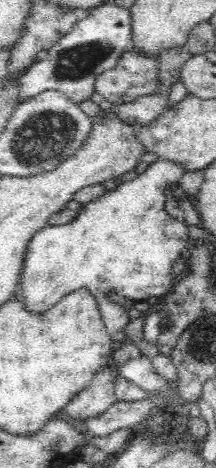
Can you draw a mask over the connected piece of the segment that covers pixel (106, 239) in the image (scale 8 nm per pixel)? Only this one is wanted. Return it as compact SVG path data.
M158 159L136 178L121 182L117 187L103 193L99 199L81 205L74 219L61 225L48 225L33 235L25 256L25 267L17 297L23 295L25 308L32 313L47 312L65 295L78 288L89 288L93 298L99 304L99 310L110 339L116 346L128 343L125 329L131 323L128 311L109 299L115 293L125 300L143 299L150 297L162 298L174 286L169 271L173 262L183 255L187 258L192 244L188 244L187 228L183 223L173 218L165 210L165 185L177 185L177 181L186 173L186 169L175 161Z

